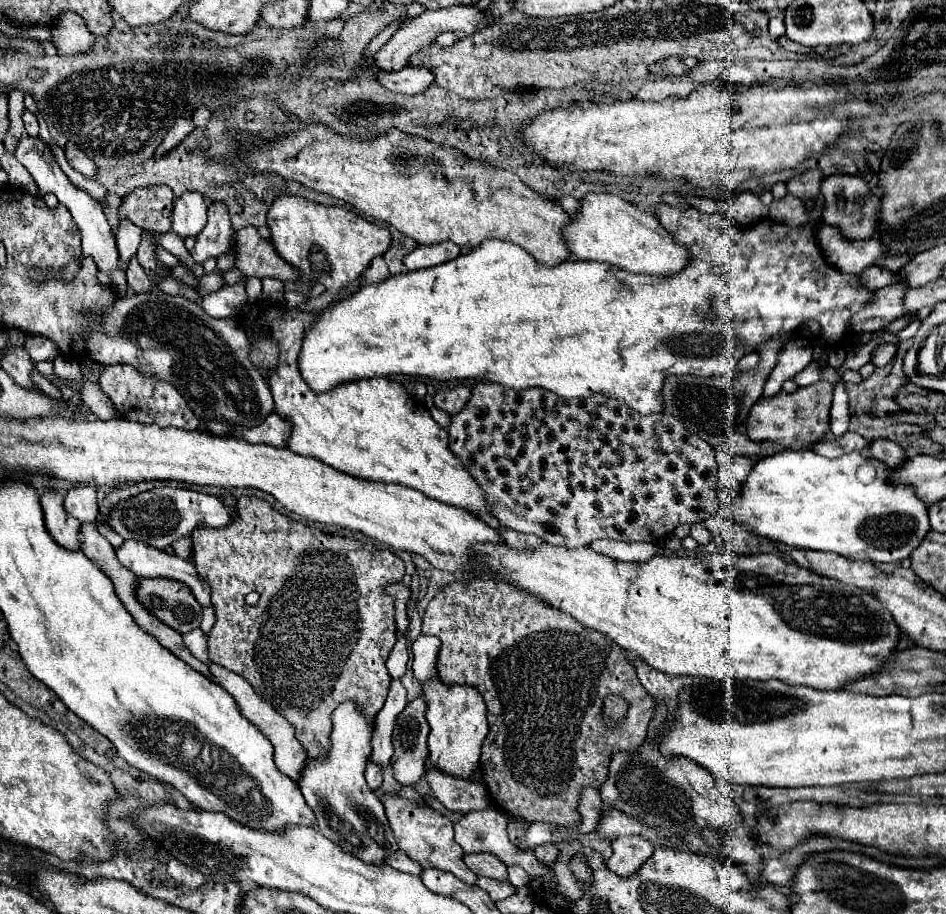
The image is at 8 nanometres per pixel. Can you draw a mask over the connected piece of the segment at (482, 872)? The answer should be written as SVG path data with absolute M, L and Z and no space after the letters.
M465 854L465 864L477 874L485 878L493 878L497 882L509 882L507 866L495 854Z

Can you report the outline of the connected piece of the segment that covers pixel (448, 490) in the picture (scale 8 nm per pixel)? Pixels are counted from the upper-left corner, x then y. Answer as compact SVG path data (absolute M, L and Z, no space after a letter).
M255 304L253 306L255 320L247 318L243 324L245 332L251 340L255 338L255 332L263 332L263 334L271 334L271 338L277 340L281 346L279 366L275 372L269 374L269 388L275 398L275 412L279 416L291 420L291 424L293 424L293 432L289 438L289 450L303 454L303 456L317 458L317 460L325 462L327 466L331 466L339 472L345 472L349 476L355 476L355 478L401 484L401 486L419 490L433 500L439 500L439 502L445 502L445 504L451 504L451 506L457 506L457 508L463 508L469 512L491 514L493 506L485 500L485 492L481 492L481 486L473 480L473 476L469 476L469 470L461 464L461 460L457 460L457 456L453 456L453 452L449 448L447 432L431 418L429 410L421 402L417 402L415 398L411 398L407 394L407 390L399 382L395 382L391 378L365 378L365 380L341 384L339 388L333 388L325 394L315 394L313 390L307 388L305 380L299 374L297 356L301 350L303 334L315 316L317 314L313 314L313 312L299 312L299 310L287 310L287 308L281 310L273 304Z

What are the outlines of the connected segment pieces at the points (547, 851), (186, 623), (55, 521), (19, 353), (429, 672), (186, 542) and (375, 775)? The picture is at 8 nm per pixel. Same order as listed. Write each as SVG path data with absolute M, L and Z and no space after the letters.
M545 844L545 846L539 846L539 848L535 850L535 856L537 856L537 860L541 860L541 862L553 864L553 862L557 860L557 856L559 856L559 848L553 846L553 844Z
M141 578L137 598L153 616L181 634L201 624L203 608L187 584L169 578Z
M47 490L41 496L41 508L43 508L43 518L45 518L45 528L51 534L53 540L57 540L59 546L65 550L79 550L81 540L81 524L73 516L65 516L63 510L63 494L57 494L55 490Z
M19 346L17 348L7 348L3 358L1 358L1 368L5 372L9 372L9 376L17 384L21 384L21 386L33 384L33 380L29 376L31 368L33 368L33 362L31 362L29 354L25 352L25 348L19 348Z
M419 634L419 638L413 642L413 670L419 682L427 682L433 678L439 646L441 640L427 634Z
M190 538L180 539L177 544L173 544L173 550L177 556L185 560L192 560L192 541Z
M369 762L367 764L367 770L365 770L365 778L367 778L367 784L371 790L377 790L383 782L383 768L375 762Z

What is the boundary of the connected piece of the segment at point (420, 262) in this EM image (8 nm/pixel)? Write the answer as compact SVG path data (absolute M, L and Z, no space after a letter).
M441 242L441 244L433 244L433 246L419 246L415 248L411 254L405 256L403 264L407 266L407 270L419 270L419 268L431 268L443 262L449 262L453 258L459 256L459 246L453 242Z

